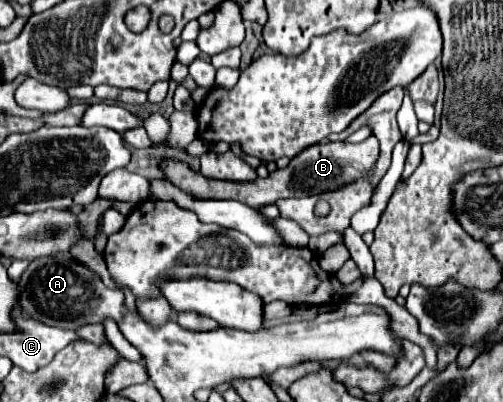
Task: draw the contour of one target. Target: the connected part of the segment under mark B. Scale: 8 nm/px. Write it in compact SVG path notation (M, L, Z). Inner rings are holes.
M368 137L362 143L320 143L314 147L304 149L304 153L296 155L286 169L276 169L266 179L256 179L252 183L234 183L234 181L212 181L208 177L202 177L202 173L192 171L186 163L178 161L164 161L162 169L166 171L166 177L170 181L176 181L180 189L188 189L188 193L196 193L196 197L208 197L208 199L236 199L240 203L246 203L252 209L260 209L264 205L272 205L278 199L288 197L306 197L316 193L326 193L332 189L338 189L340 185L348 185L348 181L354 181L356 177L364 177L368 169L372 167L372 161L378 157L378 141L374 137Z

